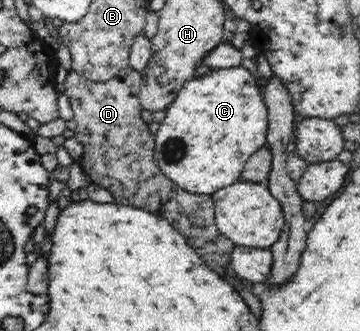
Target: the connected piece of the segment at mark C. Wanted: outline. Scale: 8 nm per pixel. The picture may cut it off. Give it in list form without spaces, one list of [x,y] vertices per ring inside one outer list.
[[[241,64],[240,66],[231,66],[231,68],[212,69],[205,76],[187,81],[182,88],[178,91],[176,98],[171,102],[170,106],[165,110],[167,112],[166,118],[160,123],[158,132],[155,134],[155,146],[154,146],[154,159],[156,159],[156,165],[162,169],[162,173],[176,186],[180,186],[182,190],[190,191],[193,193],[213,195],[216,191],[231,186],[232,184],[241,181],[240,172],[243,170],[245,162],[248,161],[254,153],[258,152],[260,148],[264,148],[267,144],[267,132],[268,132],[268,112],[262,97],[262,92],[258,89],[257,78],[255,72],[248,72],[247,64]]]

